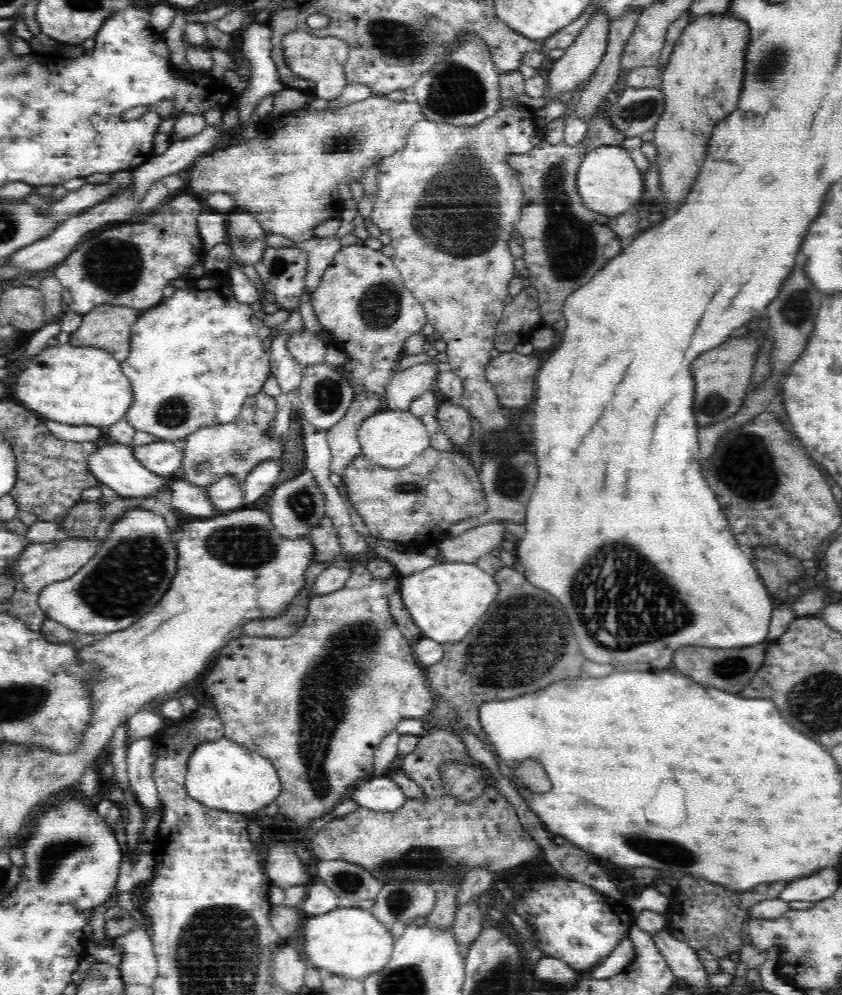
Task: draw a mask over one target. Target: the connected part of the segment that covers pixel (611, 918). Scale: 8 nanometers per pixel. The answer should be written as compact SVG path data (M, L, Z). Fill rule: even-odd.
M552 878L544 880L544 886L540 882L528 884L514 910L534 928L534 948L538 947L543 956L564 961L575 971L584 972L608 958L634 924L634 918L628 918L628 914L620 918L620 914L612 912L608 898L574 879Z

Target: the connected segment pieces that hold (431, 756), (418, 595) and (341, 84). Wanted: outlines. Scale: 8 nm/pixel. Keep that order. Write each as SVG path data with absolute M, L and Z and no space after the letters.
M436 724L424 729L419 736L417 747L401 760L401 769L421 789L417 798L406 797L405 801L393 811L372 810L360 807L343 817L326 819L313 831L308 847L316 861L343 860L362 866L374 879L384 883L403 881L426 881L438 886L438 882L447 876L451 869L458 869L460 875L468 873L478 866L481 869L503 871L534 859L542 848L532 840L532 836L522 828L514 807L504 795L492 785L490 778L482 778L482 791L468 803L461 803L450 794L449 784L442 772L448 764L476 764L468 754L466 745L454 727Z
M443 561L421 572L404 576L398 592L422 636L436 642L451 643L470 632L495 601L499 586L495 578L476 563Z
M304 31L289 32L281 41L286 65L288 68L293 68L296 75L314 82L312 92L317 98L334 100L342 94L348 83L344 66L351 50L346 41L336 36L320 37L311 31L308 33Z

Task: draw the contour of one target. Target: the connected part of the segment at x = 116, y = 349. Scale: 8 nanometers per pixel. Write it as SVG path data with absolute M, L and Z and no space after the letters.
M98 305L83 315L81 325L70 334L74 346L93 346L108 351L116 360L128 358L132 325L140 314L123 306Z

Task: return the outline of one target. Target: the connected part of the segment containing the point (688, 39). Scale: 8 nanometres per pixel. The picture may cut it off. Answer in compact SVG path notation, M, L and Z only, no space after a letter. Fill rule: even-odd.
M728 12L715 15L699 15L687 24L679 36L669 62L661 74L661 91L665 100L665 109L654 128L653 142L658 149L656 163L660 171L660 185L664 191L666 204L659 210L665 215L678 210L680 202L688 196L688 190L696 180L700 166L704 164L708 146L715 124L736 110L736 98L740 98L742 82L744 82L744 62L747 48L751 43L751 27L745 19L740 19Z

